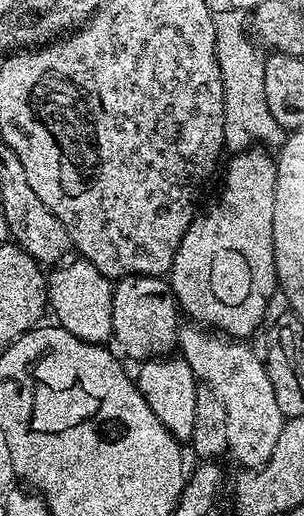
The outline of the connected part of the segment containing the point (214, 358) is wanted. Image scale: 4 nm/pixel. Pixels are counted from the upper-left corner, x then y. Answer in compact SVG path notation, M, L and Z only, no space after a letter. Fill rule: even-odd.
M200 326L188 327L192 328L181 327L178 332L179 355L192 367L192 371L203 383L204 380L208 383L205 385L216 395L219 407L222 409L222 419L230 456L233 456L244 467L244 470L259 470L270 458L270 454L274 452L274 442L278 442L278 434L282 427L282 417L276 410L276 403L270 390L270 382L261 357L257 353L255 356L250 349L243 348L240 345L243 343L221 338Z

